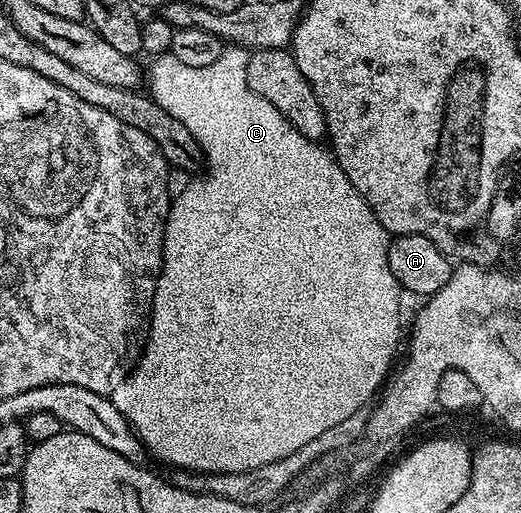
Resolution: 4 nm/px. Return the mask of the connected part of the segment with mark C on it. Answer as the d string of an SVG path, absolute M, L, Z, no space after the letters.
M231 45L223 50L221 57L217 57L217 61L213 61L213 65L201 65L198 67L197 65L185 65L182 61L177 61L177 57L166 53L154 56L150 60L151 68L148 66L145 71L145 79L149 87L151 83L151 88L149 88L151 98L157 101L157 105L161 105L161 109L165 109L165 113L173 113L173 117L177 117L177 121L181 121L181 125L185 125L185 129L189 129L189 133L193 133L197 145L203 151L207 176L204 179L193 180L180 195L178 192L172 198L171 208L167 214L165 233L163 234L163 267L159 271L157 289L153 293L149 330L145 335L147 348L144 349L143 356L140 357L139 364L135 367L135 372L124 383L116 382L114 384L110 398L115 403L117 409L123 415L126 415L132 429L136 432L148 452L152 456L155 454L161 462L168 463L171 469L182 469L191 472L245 471L257 469L258 466L267 465L270 462L277 461L281 457L289 457L289 453L301 449L301 445L313 441L313 437L318 437L320 433L325 433L325 429L329 429L329 425L337 425L337 421L345 421L345 417L349 417L349 413L357 413L357 409L367 407L376 398L377 392L384 386L384 383L392 374L393 366L391 367L391 362L394 361L395 354L398 351L400 354L401 351L401 339L399 343L399 295L401 296L401 288L397 277L393 277L393 269L389 269L389 257L387 256L389 236L387 230L381 225L381 221L377 221L373 209L363 200L361 193L357 193L357 189L353 189L353 181L349 181L349 177L345 177L345 173L341 169L339 162L335 160L334 154L322 142L302 135L281 112L273 109L273 105L269 105L269 101L265 101L265 97L261 97L257 93L253 93L253 89L249 89L247 84L248 54L248 48Z

